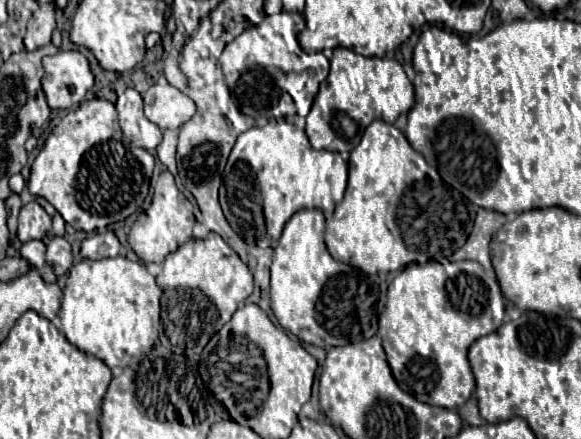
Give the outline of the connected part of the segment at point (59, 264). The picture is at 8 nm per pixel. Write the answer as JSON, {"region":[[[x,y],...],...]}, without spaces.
{"region":[[[53,238],[47,244],[47,264],[51,264],[57,276],[63,276],[71,268],[73,264],[71,244],[65,238]]]}

